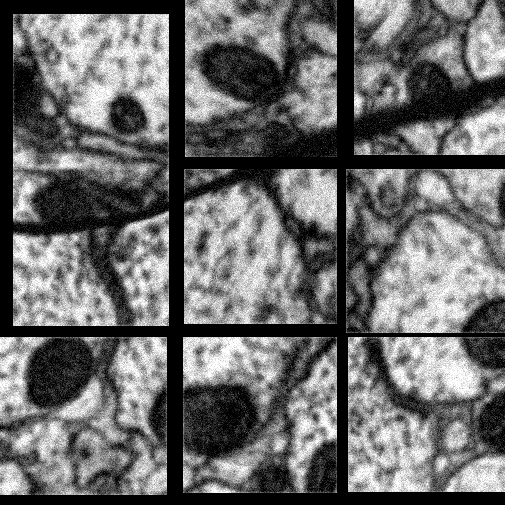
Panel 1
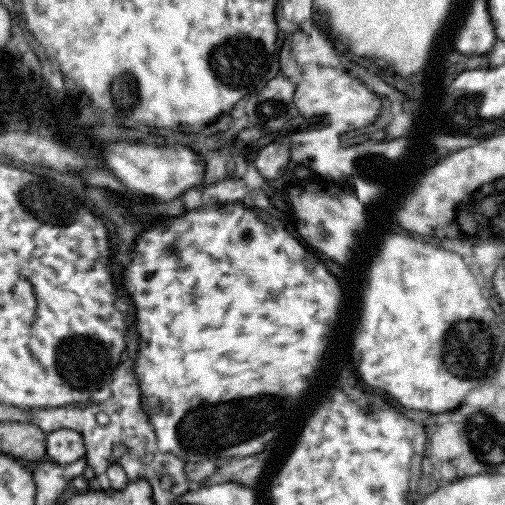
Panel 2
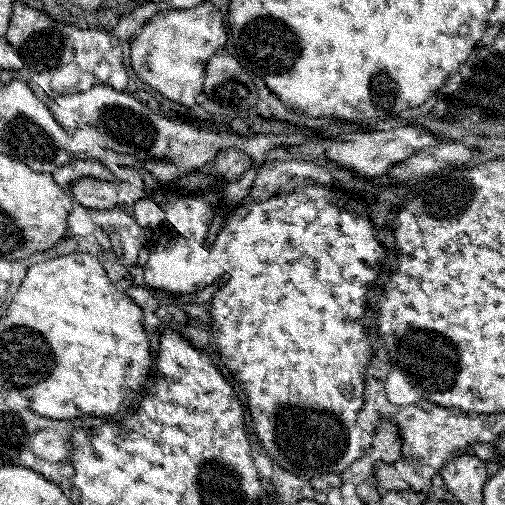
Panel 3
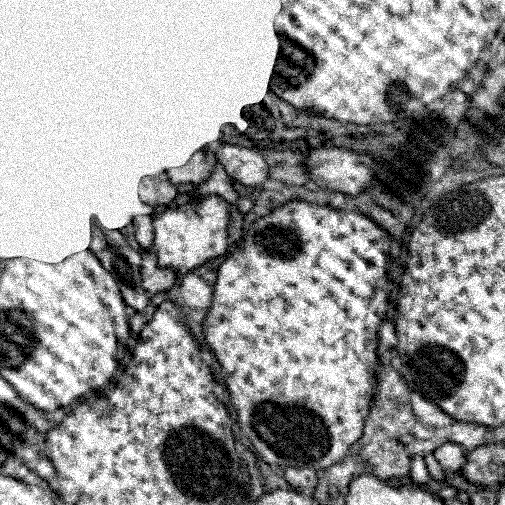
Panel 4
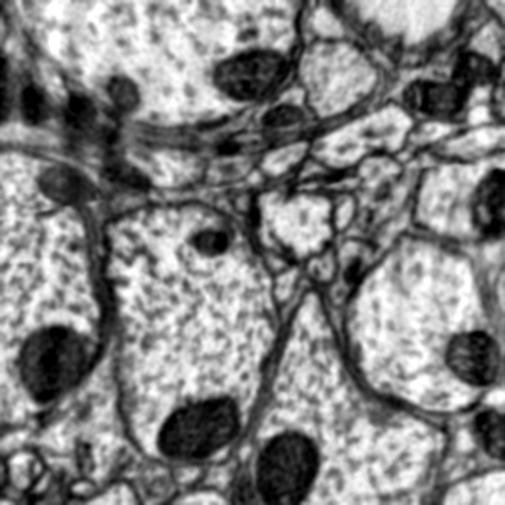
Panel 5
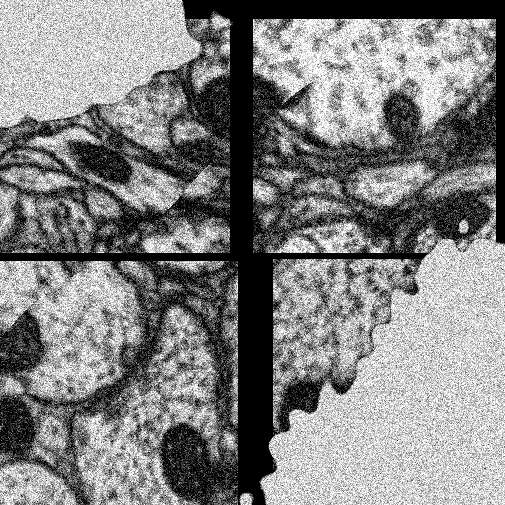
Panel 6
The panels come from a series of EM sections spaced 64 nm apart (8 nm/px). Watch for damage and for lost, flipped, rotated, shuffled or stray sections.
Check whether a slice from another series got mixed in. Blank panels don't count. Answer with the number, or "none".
none

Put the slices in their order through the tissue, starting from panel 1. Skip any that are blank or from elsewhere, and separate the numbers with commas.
1, 3, 6, 2, 5, 4

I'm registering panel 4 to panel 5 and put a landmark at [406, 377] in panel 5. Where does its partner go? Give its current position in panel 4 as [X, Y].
[78, 367]

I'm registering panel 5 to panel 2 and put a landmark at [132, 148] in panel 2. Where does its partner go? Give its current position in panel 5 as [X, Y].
[132, 145]

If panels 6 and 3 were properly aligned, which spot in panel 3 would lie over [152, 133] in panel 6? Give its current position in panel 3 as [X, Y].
[185, 78]

